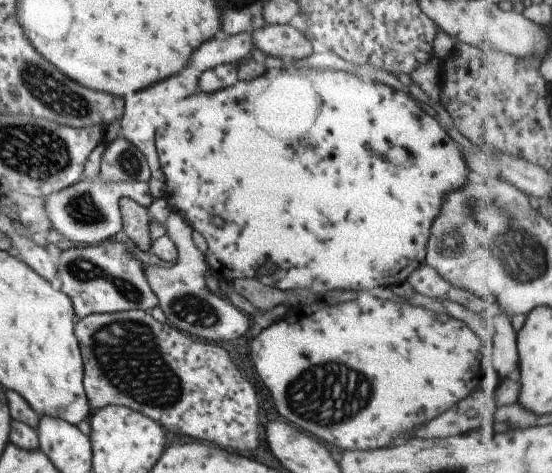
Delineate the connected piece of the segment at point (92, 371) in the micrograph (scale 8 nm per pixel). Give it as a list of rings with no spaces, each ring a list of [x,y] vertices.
[[[133,309],[130,311],[119,311],[116,313],[91,313],[87,316],[75,319],[75,336],[79,342],[81,350],[81,358],[83,358],[83,378],[82,387],[87,399],[87,404],[92,411],[99,410],[107,405],[117,405],[130,408],[131,410],[140,412],[142,415],[154,420],[163,430],[169,430],[173,434],[183,434],[189,438],[197,440],[205,440],[205,442],[213,442],[221,448],[229,448],[235,452],[245,452],[245,450],[253,450],[257,446],[257,438],[259,438],[259,422],[257,422],[257,400],[255,400],[255,392],[249,382],[239,374],[239,370],[235,368],[231,359],[227,356],[227,352],[223,348],[219,348],[215,344],[209,342],[199,342],[199,340],[191,340],[189,335],[182,333],[171,325],[154,320],[148,311],[141,309]]]

